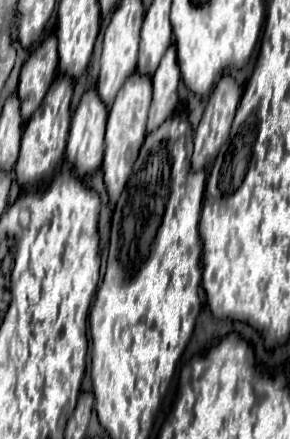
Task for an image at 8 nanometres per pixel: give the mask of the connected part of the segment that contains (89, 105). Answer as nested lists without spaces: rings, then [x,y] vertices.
[[[86,90],[72,116],[66,146],[66,160],[74,166],[80,176],[98,170],[102,164],[106,118],[108,108],[98,98],[96,90]]]

